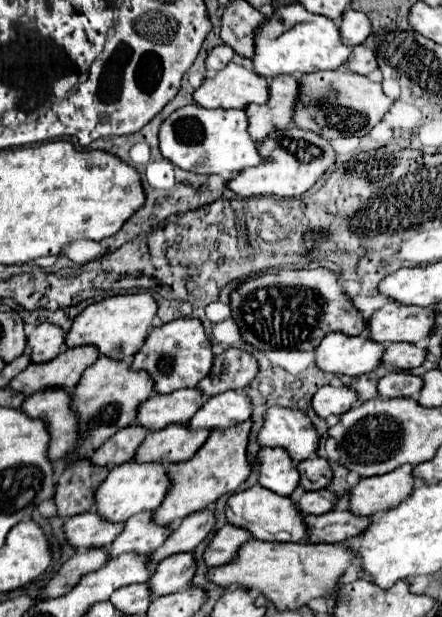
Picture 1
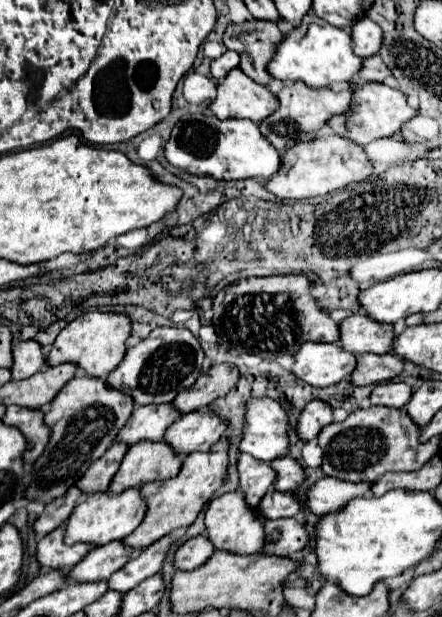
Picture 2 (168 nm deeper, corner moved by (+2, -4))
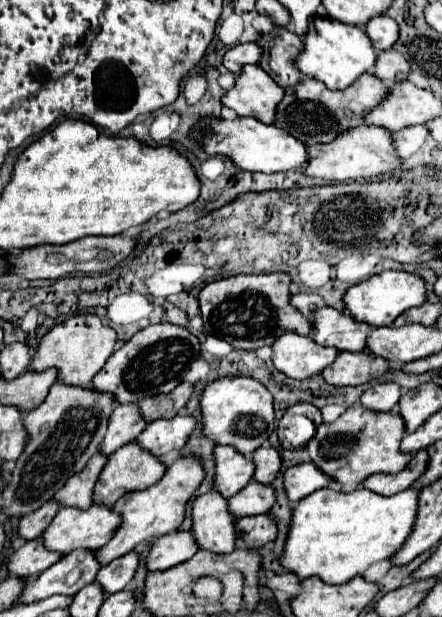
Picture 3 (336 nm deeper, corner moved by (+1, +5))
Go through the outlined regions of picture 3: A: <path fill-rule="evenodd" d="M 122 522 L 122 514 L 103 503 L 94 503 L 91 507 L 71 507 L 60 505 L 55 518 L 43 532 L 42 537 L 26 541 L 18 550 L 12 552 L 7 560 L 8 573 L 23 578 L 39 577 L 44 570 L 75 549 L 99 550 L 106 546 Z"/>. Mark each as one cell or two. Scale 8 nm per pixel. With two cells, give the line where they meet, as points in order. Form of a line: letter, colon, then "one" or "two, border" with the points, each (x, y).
A: two, border (42, 537), (43, 543), (49, 549), (63, 554)

